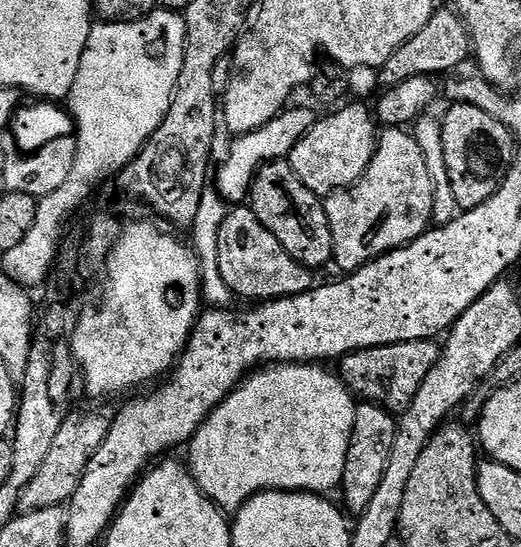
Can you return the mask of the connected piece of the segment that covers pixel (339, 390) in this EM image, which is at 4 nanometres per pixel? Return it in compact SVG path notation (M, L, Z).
M277 363L257 368L198 427L186 446L186 464L198 487L225 514L234 515L254 495L275 489L321 495L340 489L357 402L339 376L328 369L320 363Z

